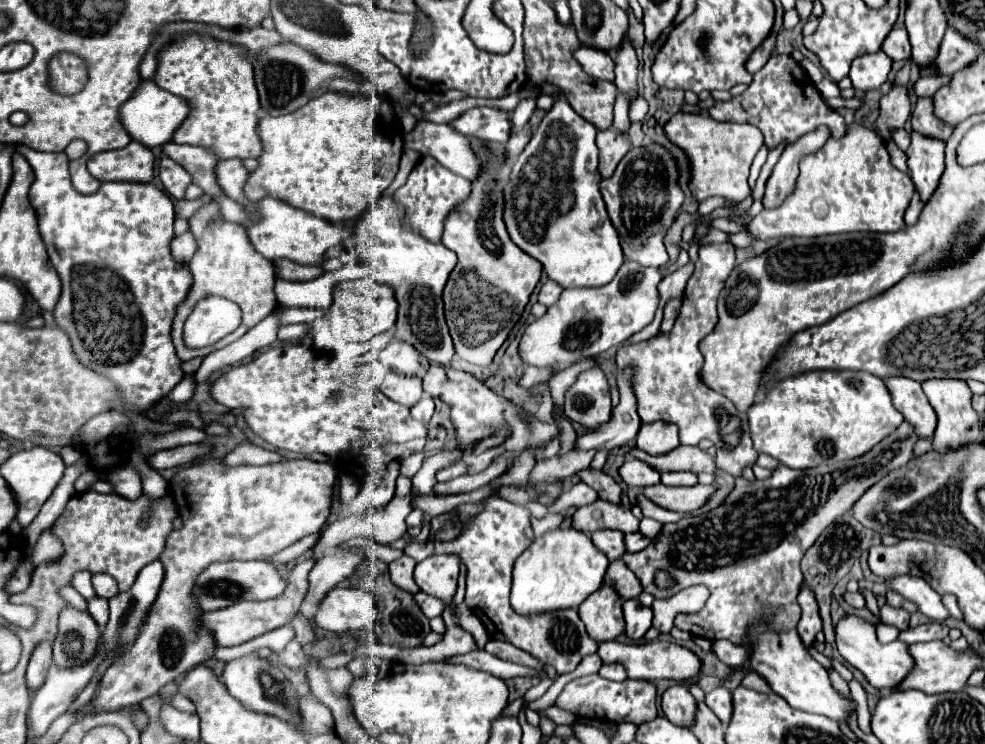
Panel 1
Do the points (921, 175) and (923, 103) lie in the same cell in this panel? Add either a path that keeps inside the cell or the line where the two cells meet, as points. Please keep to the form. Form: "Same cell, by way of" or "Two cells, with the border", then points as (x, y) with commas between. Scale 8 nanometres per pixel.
Two cells, with the border (911, 133), (917, 132), (918, 134), (922, 134), (922, 136), (927, 136), (931, 139), (938, 139), (945, 143)

